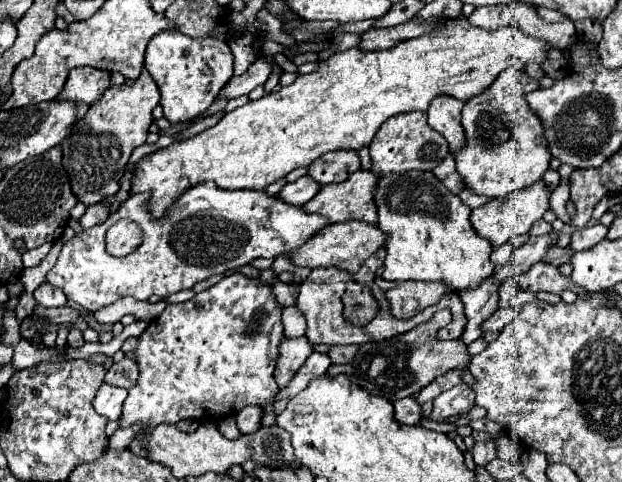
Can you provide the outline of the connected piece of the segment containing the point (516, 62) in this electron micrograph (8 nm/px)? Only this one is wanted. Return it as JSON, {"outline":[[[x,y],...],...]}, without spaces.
{"outline":[[[458,16],[446,22],[438,22],[428,34],[398,42],[390,50],[366,52],[360,48],[350,48],[344,52],[334,52],[330,58],[318,62],[318,68],[314,72],[300,74],[294,84],[228,112],[216,126],[200,132],[194,138],[174,142],[168,148],[156,150],[154,154],[142,158],[132,178],[132,194],[150,192],[150,214],[154,214],[154,218],[160,218],[160,214],[164,214],[166,210],[166,204],[174,202],[184,190],[200,182],[212,180],[226,190],[264,190],[268,184],[284,178],[294,168],[310,166],[326,152],[358,150],[368,146],[380,124],[390,116],[414,110],[426,112],[436,96],[452,96],[466,102],[468,98],[486,90],[506,68],[512,66],[518,72],[524,72],[524,66],[528,62],[542,64],[546,60],[548,48],[550,44],[546,40],[526,36],[520,30],[518,22],[510,22],[496,30],[484,30],[472,26],[466,16]]]}

